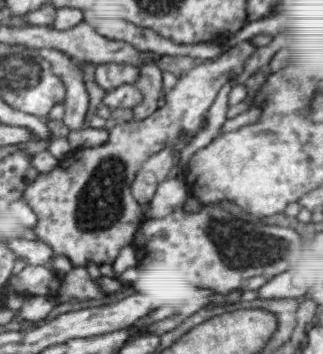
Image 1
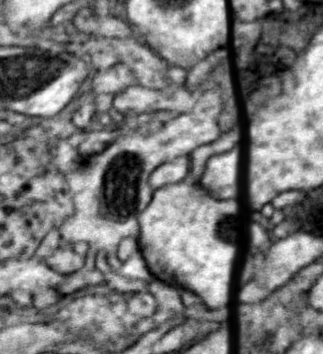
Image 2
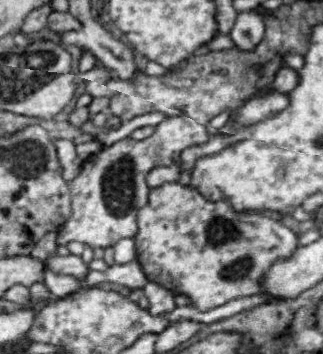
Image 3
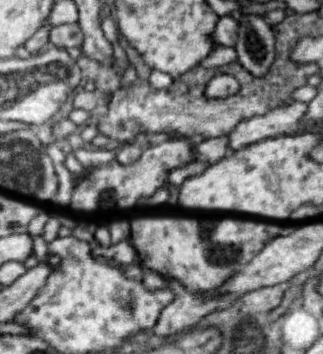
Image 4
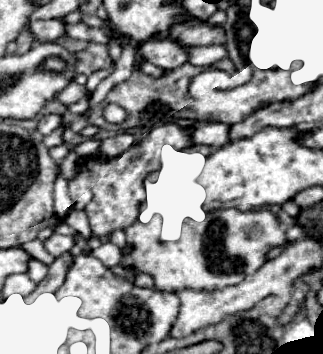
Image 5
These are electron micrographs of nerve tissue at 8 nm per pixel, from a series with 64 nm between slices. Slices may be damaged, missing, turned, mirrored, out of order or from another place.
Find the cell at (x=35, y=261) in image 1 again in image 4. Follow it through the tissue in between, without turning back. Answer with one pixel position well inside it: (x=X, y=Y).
(x=87, y=307)

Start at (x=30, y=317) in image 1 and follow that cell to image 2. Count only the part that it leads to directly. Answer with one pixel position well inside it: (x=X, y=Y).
(x=41, y=298)

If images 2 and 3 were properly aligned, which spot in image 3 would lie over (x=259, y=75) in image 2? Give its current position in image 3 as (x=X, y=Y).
(x=263, y=73)

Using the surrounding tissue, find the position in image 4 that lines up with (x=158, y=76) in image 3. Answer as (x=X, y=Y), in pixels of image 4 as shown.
(x=165, y=91)

